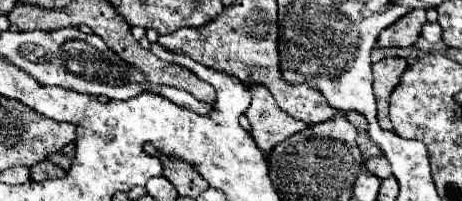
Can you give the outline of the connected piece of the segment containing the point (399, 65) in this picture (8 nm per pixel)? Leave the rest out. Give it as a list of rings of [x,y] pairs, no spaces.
[[[384,57],[372,65],[372,71],[374,71],[372,87],[378,103],[378,123],[386,131],[392,131],[392,123],[388,119],[388,97],[396,87],[396,83],[400,81],[400,75],[404,73],[406,67],[408,63],[402,57]]]

